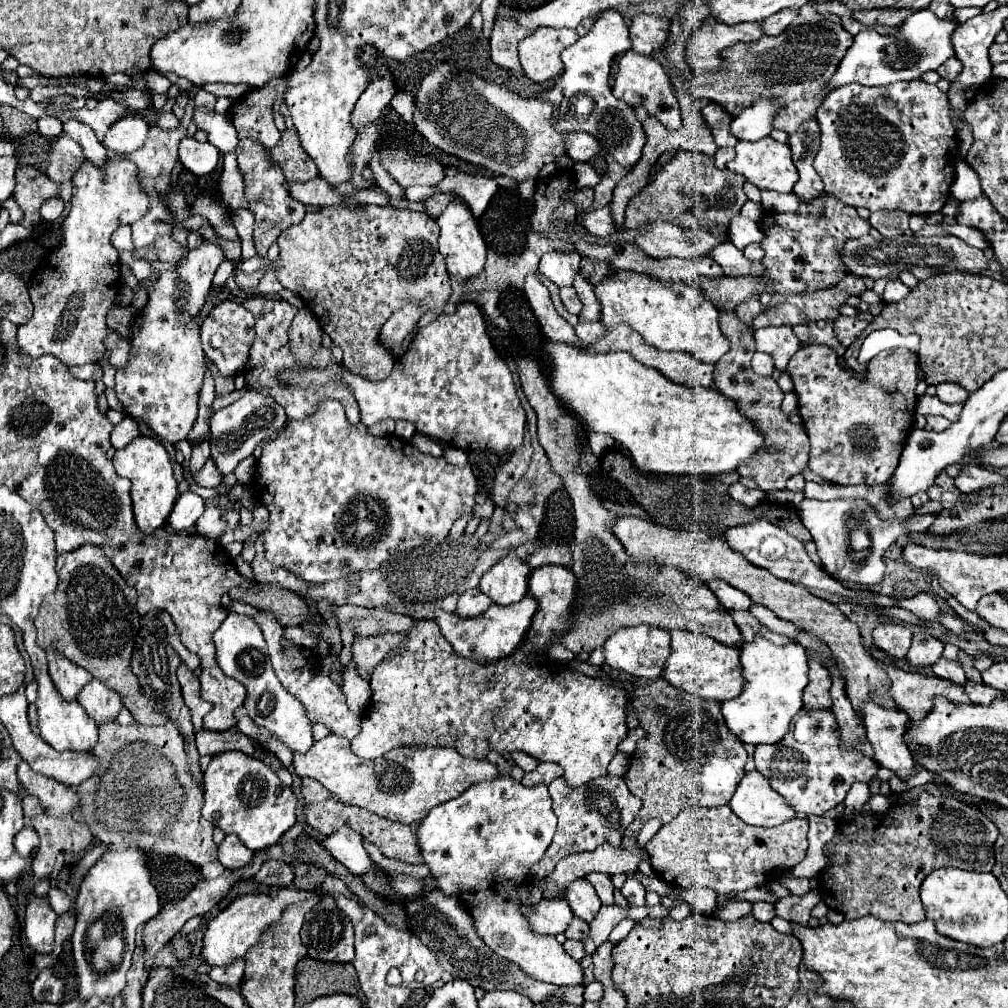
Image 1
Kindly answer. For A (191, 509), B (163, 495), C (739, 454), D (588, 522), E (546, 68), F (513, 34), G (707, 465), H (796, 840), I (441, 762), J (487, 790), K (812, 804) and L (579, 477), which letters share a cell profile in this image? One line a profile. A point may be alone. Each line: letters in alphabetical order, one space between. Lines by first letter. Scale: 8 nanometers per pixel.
A
B
C G
D L
E
F
H
I
J
K

